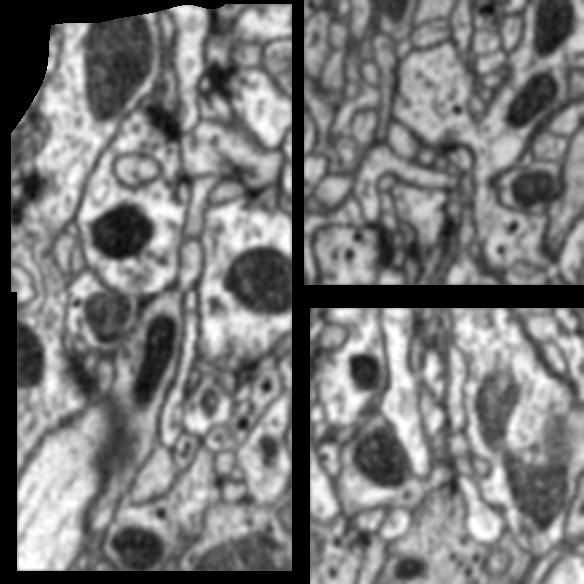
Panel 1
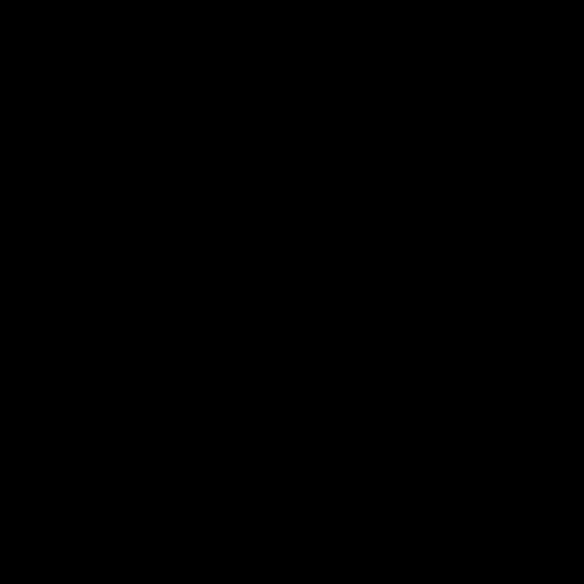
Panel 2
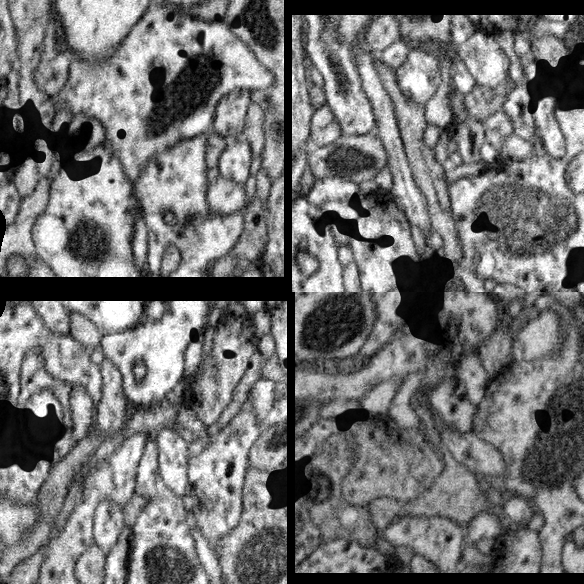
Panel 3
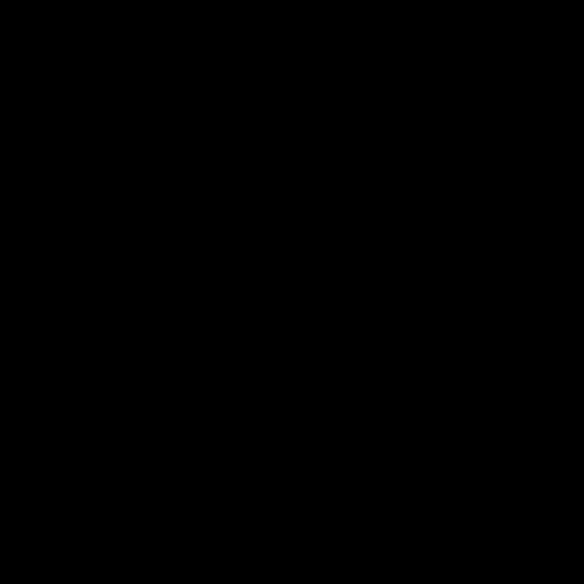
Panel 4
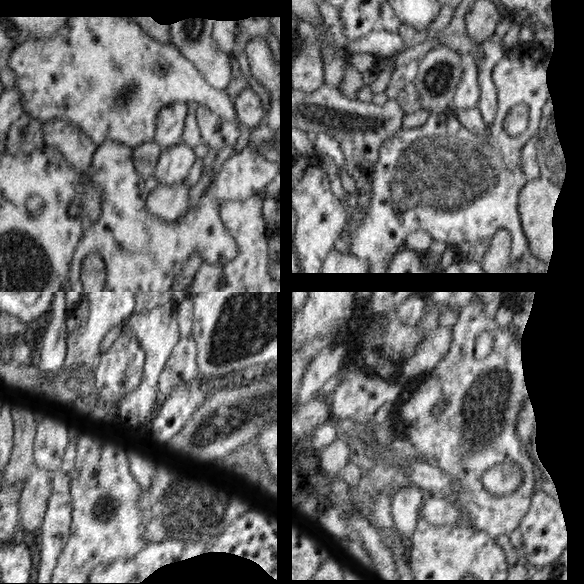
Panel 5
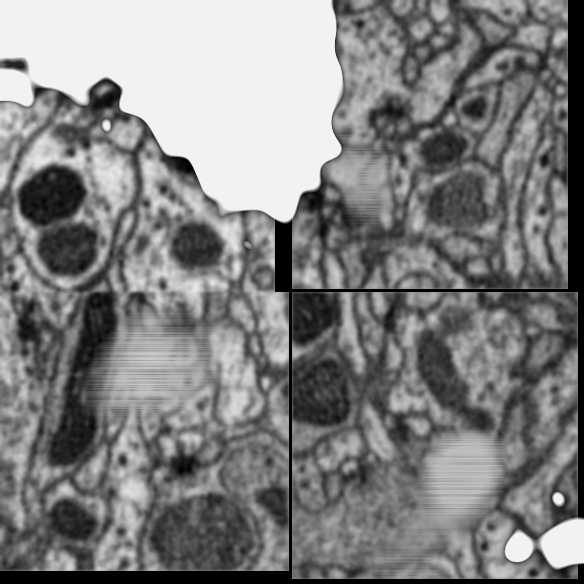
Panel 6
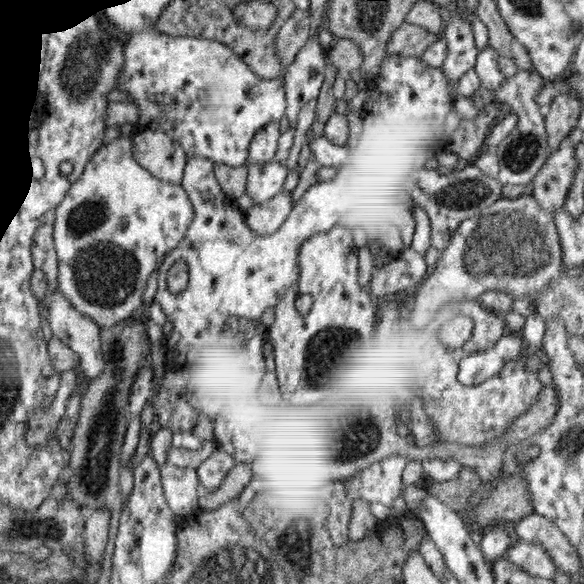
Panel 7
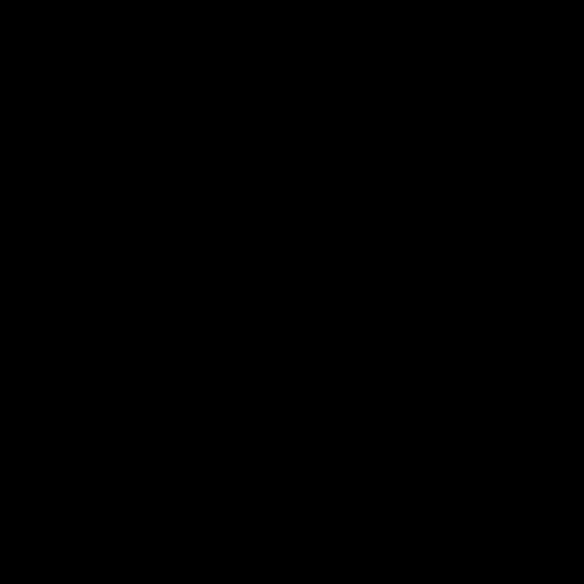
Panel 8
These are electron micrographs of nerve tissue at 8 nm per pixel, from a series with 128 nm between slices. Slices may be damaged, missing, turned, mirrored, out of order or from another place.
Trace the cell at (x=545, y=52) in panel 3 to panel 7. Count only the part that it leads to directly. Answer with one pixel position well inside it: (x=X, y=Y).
(x=561, y=120)

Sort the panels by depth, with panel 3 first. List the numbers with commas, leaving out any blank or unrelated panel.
3, 5, 7, 6, 1

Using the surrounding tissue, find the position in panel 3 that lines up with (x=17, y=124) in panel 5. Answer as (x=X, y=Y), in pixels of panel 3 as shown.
(x=83, y=110)

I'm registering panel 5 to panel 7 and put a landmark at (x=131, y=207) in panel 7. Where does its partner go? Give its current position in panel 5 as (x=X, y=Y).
(x=45, y=191)

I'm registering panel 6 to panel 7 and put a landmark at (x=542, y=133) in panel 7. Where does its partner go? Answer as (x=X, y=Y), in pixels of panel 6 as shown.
(x=498, y=87)

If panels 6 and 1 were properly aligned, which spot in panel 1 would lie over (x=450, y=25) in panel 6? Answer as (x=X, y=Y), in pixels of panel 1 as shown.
(x=524, y=67)

